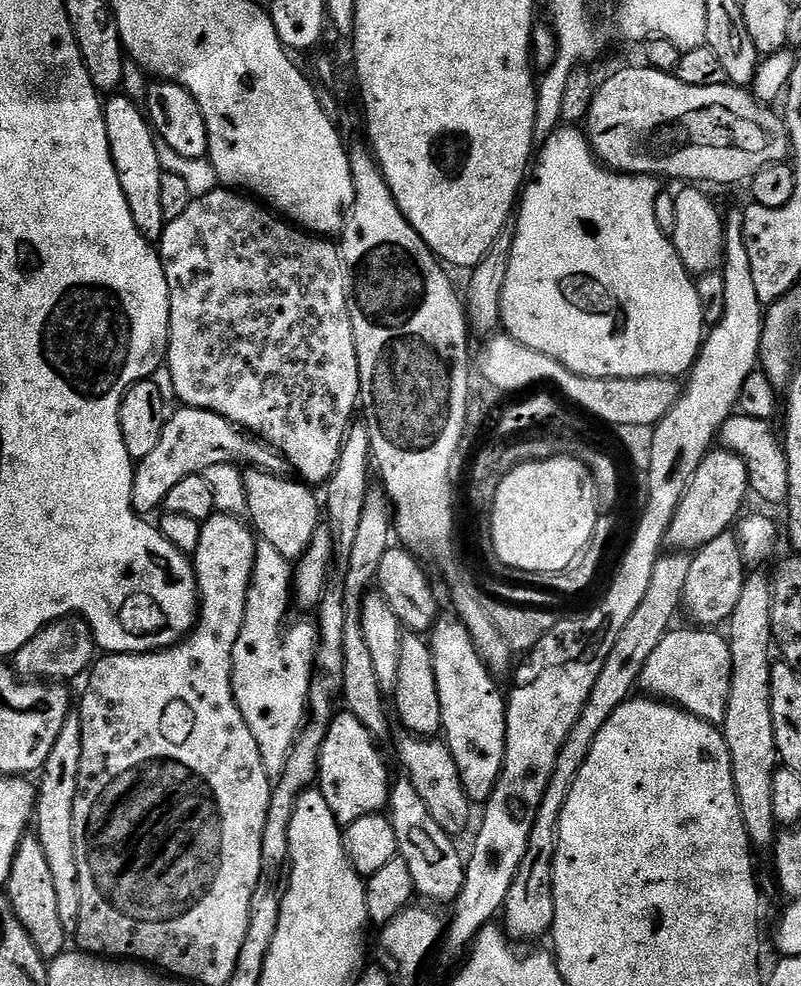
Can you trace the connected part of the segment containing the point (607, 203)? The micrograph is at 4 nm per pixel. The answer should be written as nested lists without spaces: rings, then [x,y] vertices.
[[[561,126],[557,128],[554,135],[544,143],[543,148],[539,149],[534,164],[535,167],[533,167],[530,172],[530,179],[525,183],[522,189],[522,195],[518,200],[518,211],[514,216],[514,227],[516,229],[514,250],[510,254],[510,271],[506,274],[506,286],[502,290],[502,314],[500,315],[500,318],[503,331],[507,333],[507,335],[513,336],[518,342],[530,346],[530,350],[538,350],[542,354],[546,354],[550,358],[562,362],[562,366],[566,366],[570,371],[579,376],[589,376],[590,378],[646,378],[647,376],[680,378],[691,372],[692,365],[696,363],[696,355],[700,352],[700,345],[704,342],[706,325],[704,322],[704,315],[702,314],[702,302],[698,302],[696,280],[692,273],[686,270],[686,266],[682,266],[682,258],[678,258],[676,247],[672,245],[670,237],[666,234],[662,234],[662,230],[658,230],[658,218],[654,218],[654,206],[658,202],[658,198],[662,191],[661,181],[654,176],[629,176],[626,172],[614,172],[605,168],[604,165],[596,159],[596,153],[593,152],[592,146],[588,142],[587,135],[576,126]]]

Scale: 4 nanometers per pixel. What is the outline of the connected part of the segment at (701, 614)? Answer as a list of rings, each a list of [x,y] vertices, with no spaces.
[[[735,531],[718,534],[718,538],[695,549],[684,591],[683,611],[688,611],[697,620],[693,620],[697,625],[723,625],[734,614],[734,606],[738,606],[738,597],[742,594],[742,586],[746,579],[744,567],[744,551],[740,545],[740,537]]]

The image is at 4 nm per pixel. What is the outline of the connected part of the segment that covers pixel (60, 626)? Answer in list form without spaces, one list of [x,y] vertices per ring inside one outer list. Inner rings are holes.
[[[65,616],[47,624],[22,650],[11,657],[11,667],[16,669],[16,675],[21,678],[35,678],[45,682],[69,682],[76,675],[87,673],[97,659],[98,649],[96,639],[83,616]]]

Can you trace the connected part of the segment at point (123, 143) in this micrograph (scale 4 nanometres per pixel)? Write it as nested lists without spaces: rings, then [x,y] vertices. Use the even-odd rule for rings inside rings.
[[[112,94],[104,104],[106,138],[110,142],[110,154],[118,182],[122,182],[122,194],[126,194],[126,206],[134,214],[134,226],[149,242],[159,241],[166,223],[162,214],[160,187],[164,167],[158,162],[157,135],[148,123],[145,109],[137,101],[123,94]]]

